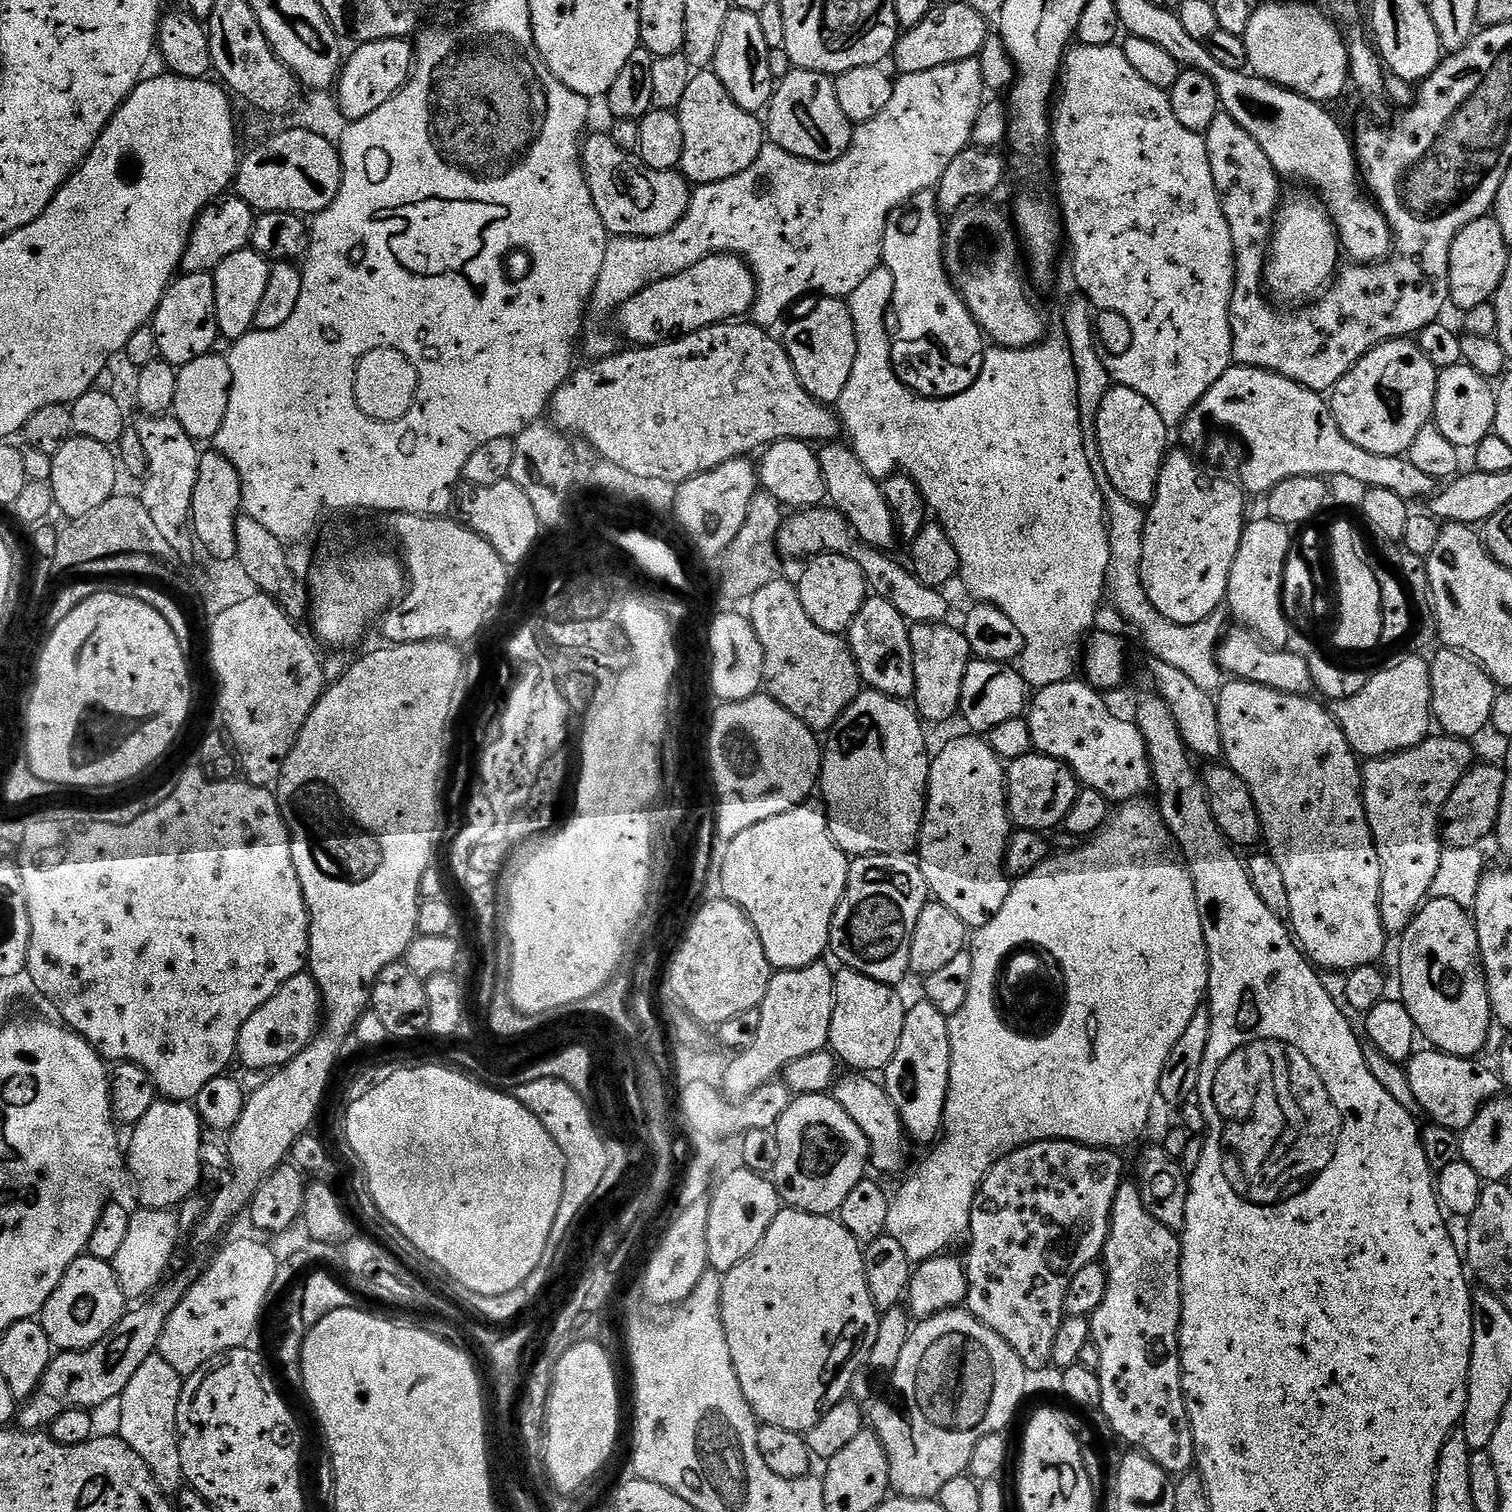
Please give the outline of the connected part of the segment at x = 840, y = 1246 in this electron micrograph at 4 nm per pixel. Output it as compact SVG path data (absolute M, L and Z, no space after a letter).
M785 1207L774 1218L774 1222L770 1222L770 1230L766 1230L766 1238L762 1238L758 1250L754 1250L750 1258L738 1262L734 1270L723 1273L722 1279L724 1285L720 1299L720 1317L726 1330L726 1342L730 1346L730 1358L733 1359L734 1370L737 1372L746 1402L760 1424L782 1426L782 1430L806 1434L837 1402L849 1395L850 1382L854 1374L865 1367L870 1346L874 1346L874 1338L878 1334L881 1313L877 1312L870 1298L870 1290L866 1286L862 1245L854 1238L854 1234L850 1234L850 1230L846 1230L846 1226L840 1224L839 1219Z

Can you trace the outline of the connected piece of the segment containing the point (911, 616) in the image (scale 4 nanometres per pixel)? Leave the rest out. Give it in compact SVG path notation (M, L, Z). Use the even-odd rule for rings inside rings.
M831 506L793 511L780 527L778 548L784 556L786 554L811 558L825 552L833 552L839 556L850 557L854 562L858 562L869 589L886 602L890 602L890 606L894 606L894 610L898 610L898 614L902 614L902 618L907 620L909 625L939 624L949 619L948 600L941 589L926 586L926 582L922 582L912 573L911 567L904 565L903 568L898 561L888 557L891 555L887 551L864 543L852 531L844 515Z

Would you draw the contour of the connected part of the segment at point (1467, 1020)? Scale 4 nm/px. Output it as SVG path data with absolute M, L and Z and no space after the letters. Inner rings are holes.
M1446 898L1429 899L1416 917L1406 926L1399 937L1400 943L1400 993L1399 999L1410 1010L1416 1031L1429 1040L1433 1049L1446 1052L1449 1056L1475 1057L1488 1040L1488 1027L1493 1026L1494 1017L1487 979L1480 959L1480 948L1476 922L1469 909L1458 906Z

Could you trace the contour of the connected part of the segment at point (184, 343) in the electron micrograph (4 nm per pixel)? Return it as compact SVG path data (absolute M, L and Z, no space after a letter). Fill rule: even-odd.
M185 272L177 275L164 292L162 302L150 321L156 335L159 359L183 366L213 351L220 327L216 321L216 278L212 272Z

